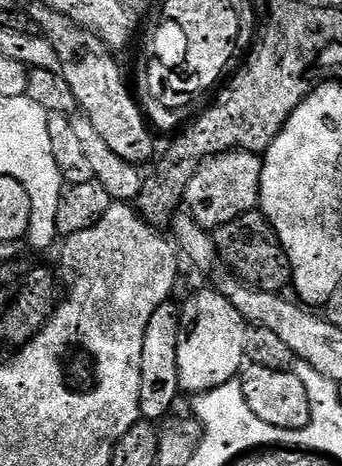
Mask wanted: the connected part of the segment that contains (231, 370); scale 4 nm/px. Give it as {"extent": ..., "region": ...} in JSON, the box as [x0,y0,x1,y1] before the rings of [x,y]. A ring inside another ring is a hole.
{"extent":[178,288,246,395],"region":[[[215,288],[200,290],[182,302],[178,340],[178,380],[185,395],[204,394],[233,381],[245,365],[246,323],[243,316]]]}

